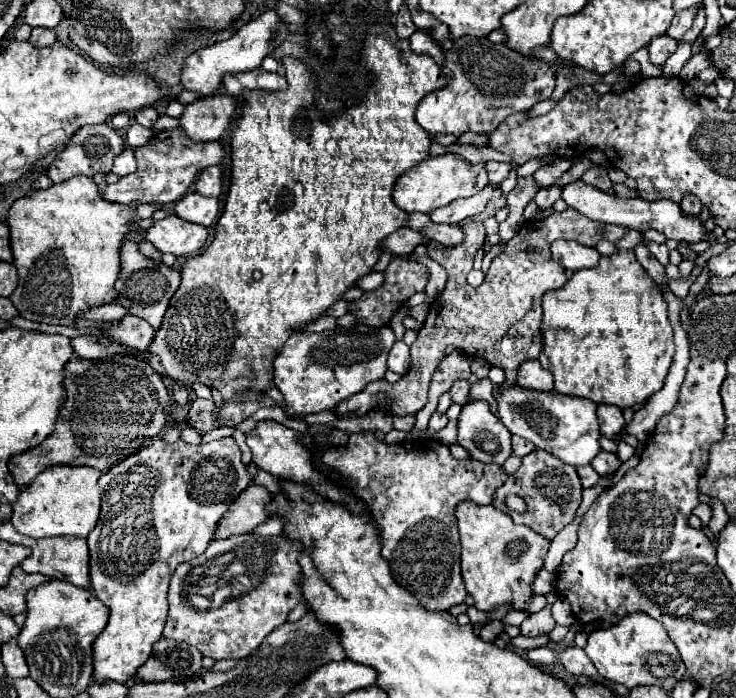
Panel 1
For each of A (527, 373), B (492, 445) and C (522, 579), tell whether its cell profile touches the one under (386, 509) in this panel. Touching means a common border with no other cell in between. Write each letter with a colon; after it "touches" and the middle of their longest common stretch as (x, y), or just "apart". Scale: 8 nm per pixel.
A: apart
B: touches (486, 463)
C: touches (459, 536)

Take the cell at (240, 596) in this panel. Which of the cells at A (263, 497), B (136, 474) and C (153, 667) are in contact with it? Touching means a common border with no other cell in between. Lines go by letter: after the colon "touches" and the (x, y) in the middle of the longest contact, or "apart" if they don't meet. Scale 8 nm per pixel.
A: touches (231, 536)
B: touches (171, 578)
C: touches (185, 643)

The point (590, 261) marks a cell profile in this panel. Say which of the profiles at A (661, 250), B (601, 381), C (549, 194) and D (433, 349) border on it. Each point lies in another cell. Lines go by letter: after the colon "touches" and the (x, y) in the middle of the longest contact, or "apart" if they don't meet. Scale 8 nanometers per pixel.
A: apart
B: touches (586, 267)
C: apart
D: touches (557, 261)

